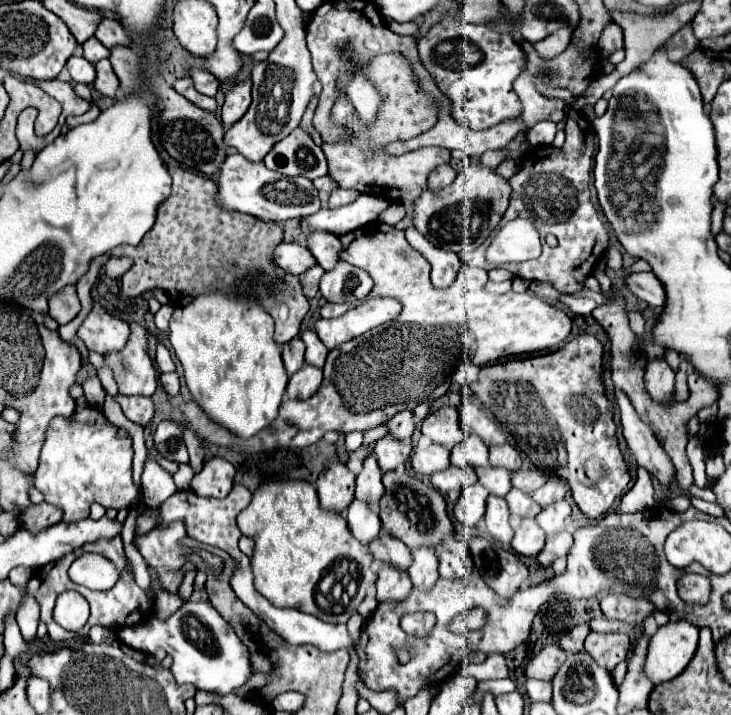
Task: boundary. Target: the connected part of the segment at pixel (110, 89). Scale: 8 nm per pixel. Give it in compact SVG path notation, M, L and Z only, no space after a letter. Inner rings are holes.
M102 59L96 63L96 79L94 79L94 89L106 97L116 97L118 95L118 77L112 71L112 65L108 59Z

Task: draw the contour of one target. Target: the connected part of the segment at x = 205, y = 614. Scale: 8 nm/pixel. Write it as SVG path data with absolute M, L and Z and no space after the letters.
M184 601L182 607L166 621L156 621L152 617L140 625L124 627L118 631L118 639L128 647L146 653L154 653L162 647L174 659L170 667L174 679L180 685L192 683L200 691L230 695L244 687L252 675L248 647L236 637L232 625L216 613L210 601Z

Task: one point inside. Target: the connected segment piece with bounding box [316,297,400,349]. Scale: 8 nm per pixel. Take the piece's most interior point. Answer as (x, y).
(373, 312)

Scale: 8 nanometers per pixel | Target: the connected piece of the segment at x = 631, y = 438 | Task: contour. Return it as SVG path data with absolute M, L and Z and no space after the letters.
M616 389L614 395L620 407L622 429L624 429L628 449L634 453L638 465L646 467L654 477L658 477L660 483L666 485L670 479L674 479L674 467L668 455L656 441L652 429L640 419L634 405L628 401L628 395L624 395L620 389Z

